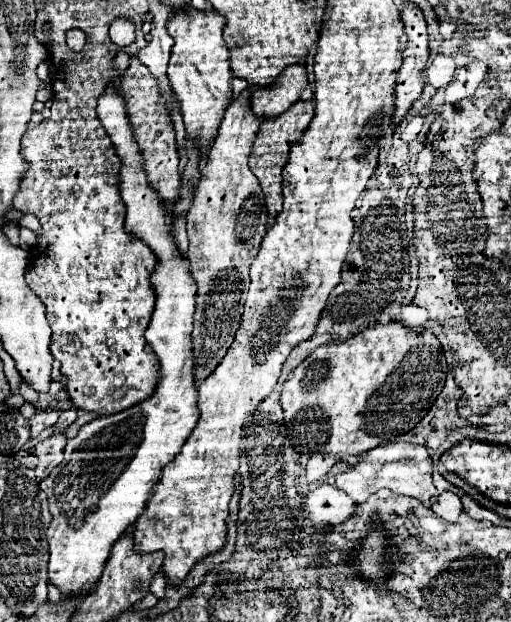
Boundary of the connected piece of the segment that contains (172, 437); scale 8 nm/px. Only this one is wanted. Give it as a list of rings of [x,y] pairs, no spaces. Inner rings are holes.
[[[106,89],[100,97],[98,117],[122,159],[120,195],[128,209],[126,231],[146,241],[158,257],[158,267],[152,273],[156,309],[146,329],[146,341],[160,361],[160,379],[148,399],[84,425],[76,437],[68,439],[64,461],[40,481],[40,489],[48,495],[52,513],[52,521],[46,531],[50,545],[48,577],[64,595],[82,595],[94,587],[102,575],[112,543],[132,527],[146,509],[162,469],[180,453],[198,421],[198,393],[192,377],[190,337],[196,307],[196,285],[188,275],[188,261],[180,257],[176,243],[168,239],[164,219],[166,211],[142,171],[142,157],[132,137],[124,101],[114,93],[114,89]]]

